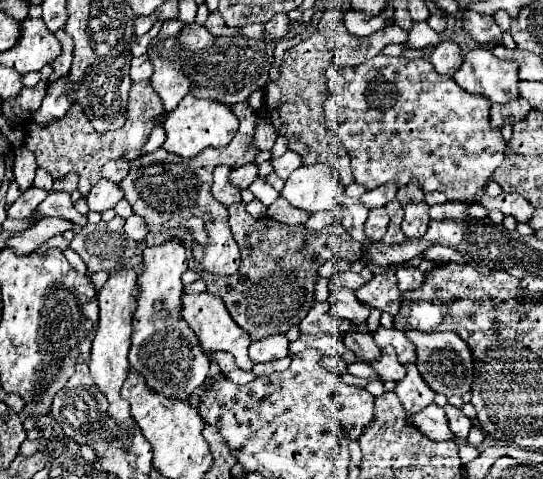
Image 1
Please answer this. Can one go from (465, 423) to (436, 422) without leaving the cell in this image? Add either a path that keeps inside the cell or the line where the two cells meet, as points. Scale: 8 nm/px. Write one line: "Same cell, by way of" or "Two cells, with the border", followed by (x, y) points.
Two cells, with the border (444, 408), (444, 415), (448, 418), (449, 428), (451, 429), (451, 432), (453, 432), (454, 437), (456, 437), (457, 440)

